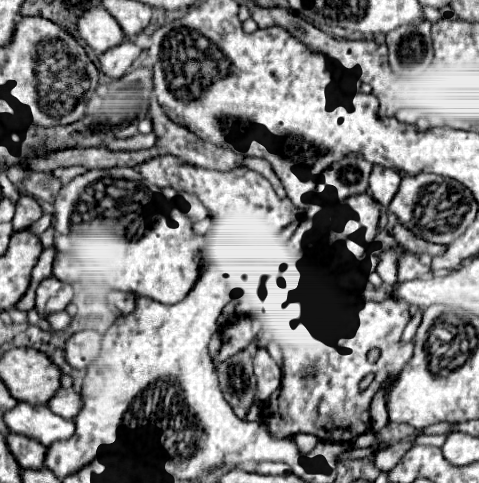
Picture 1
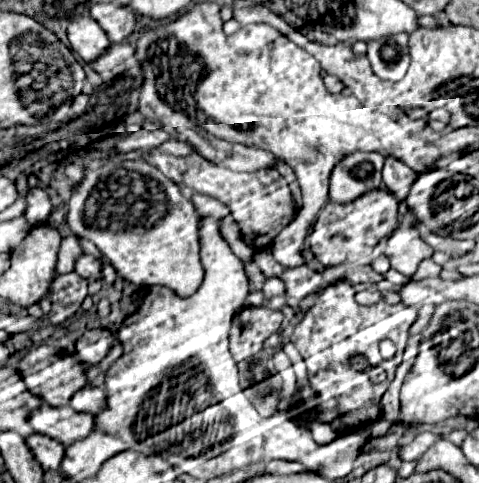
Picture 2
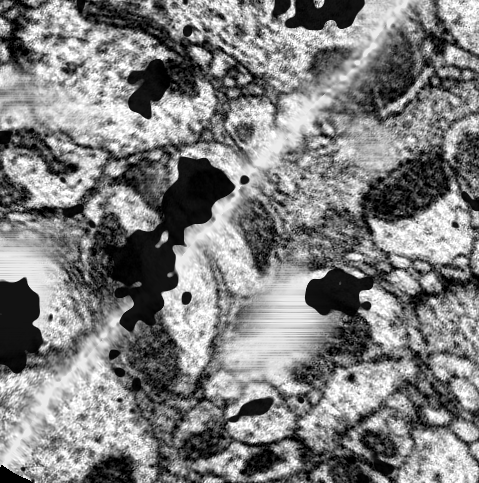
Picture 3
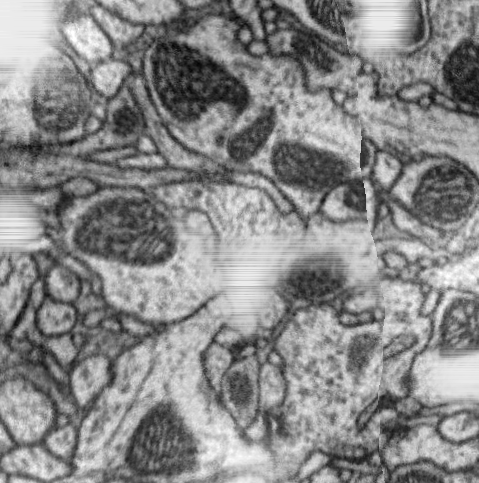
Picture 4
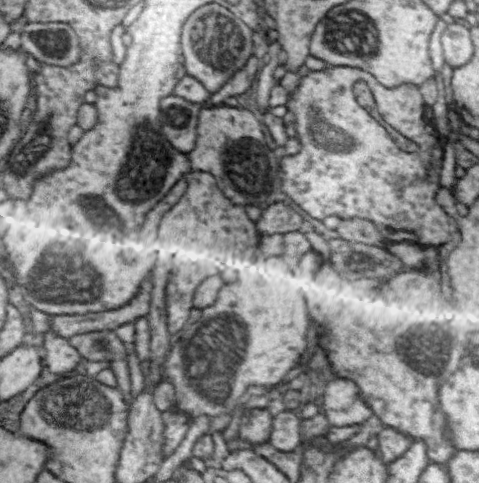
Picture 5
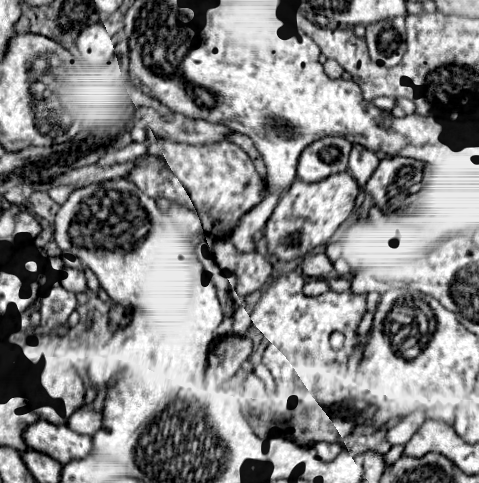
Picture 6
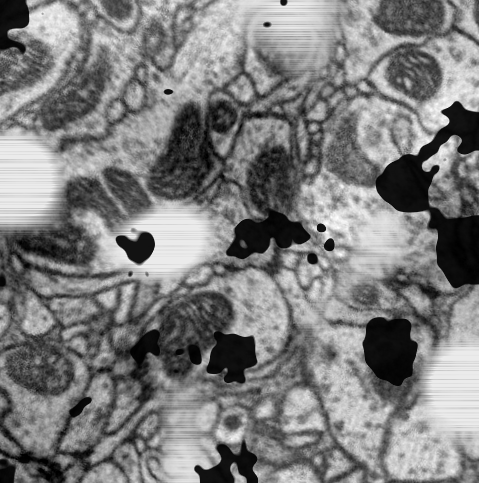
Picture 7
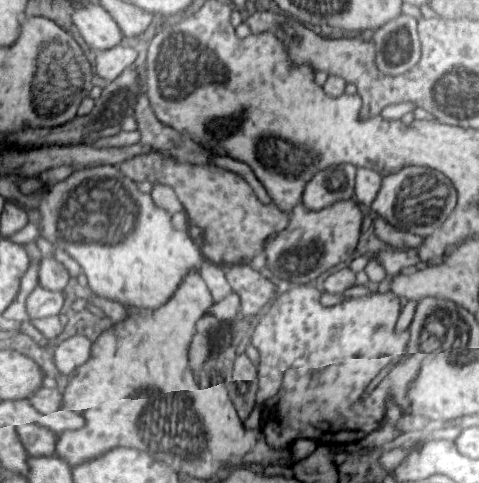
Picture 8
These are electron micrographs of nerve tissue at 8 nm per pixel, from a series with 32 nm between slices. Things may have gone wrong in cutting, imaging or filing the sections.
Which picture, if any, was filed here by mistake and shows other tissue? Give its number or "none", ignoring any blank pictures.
3

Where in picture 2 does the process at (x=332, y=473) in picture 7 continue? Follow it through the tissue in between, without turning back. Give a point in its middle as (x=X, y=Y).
(x=89, y=400)

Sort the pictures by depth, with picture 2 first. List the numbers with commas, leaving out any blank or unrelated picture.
2, 6, 1, 8, 4, 5, 7

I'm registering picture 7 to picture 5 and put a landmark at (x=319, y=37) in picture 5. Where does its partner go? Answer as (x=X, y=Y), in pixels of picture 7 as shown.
(x=381, y=68)

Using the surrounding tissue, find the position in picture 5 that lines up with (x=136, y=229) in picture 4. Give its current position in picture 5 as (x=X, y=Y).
(x=209, y=352)

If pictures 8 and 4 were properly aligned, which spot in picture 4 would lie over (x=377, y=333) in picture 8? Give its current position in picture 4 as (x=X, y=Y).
(x=399, y=318)

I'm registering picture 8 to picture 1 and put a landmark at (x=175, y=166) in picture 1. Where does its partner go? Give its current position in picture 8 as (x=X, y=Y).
(x=155, y=160)

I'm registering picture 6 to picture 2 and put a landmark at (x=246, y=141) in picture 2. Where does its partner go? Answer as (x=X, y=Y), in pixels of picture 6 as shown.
(x=204, y=115)

